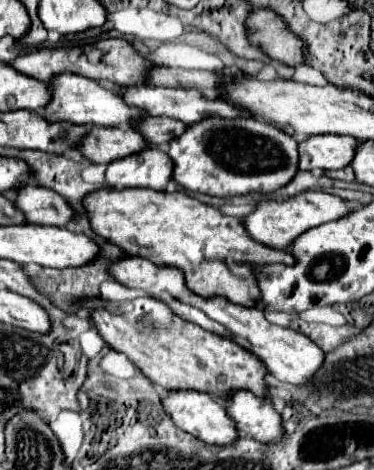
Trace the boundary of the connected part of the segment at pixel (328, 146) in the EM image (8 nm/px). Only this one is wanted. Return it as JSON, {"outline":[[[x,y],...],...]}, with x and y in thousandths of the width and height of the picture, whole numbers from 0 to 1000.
{"outline":[[[845,285],[797,302],[797,357],[858,374],[872,362],[904,362],[941,345],[957,298],[909,285]]]}

